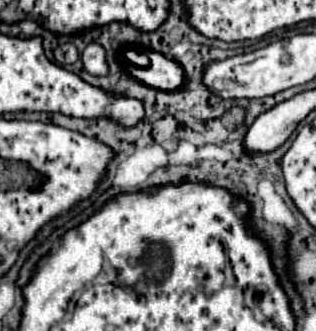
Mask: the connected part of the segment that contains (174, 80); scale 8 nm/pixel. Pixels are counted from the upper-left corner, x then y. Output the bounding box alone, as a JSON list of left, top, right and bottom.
[128,52,186,92]

